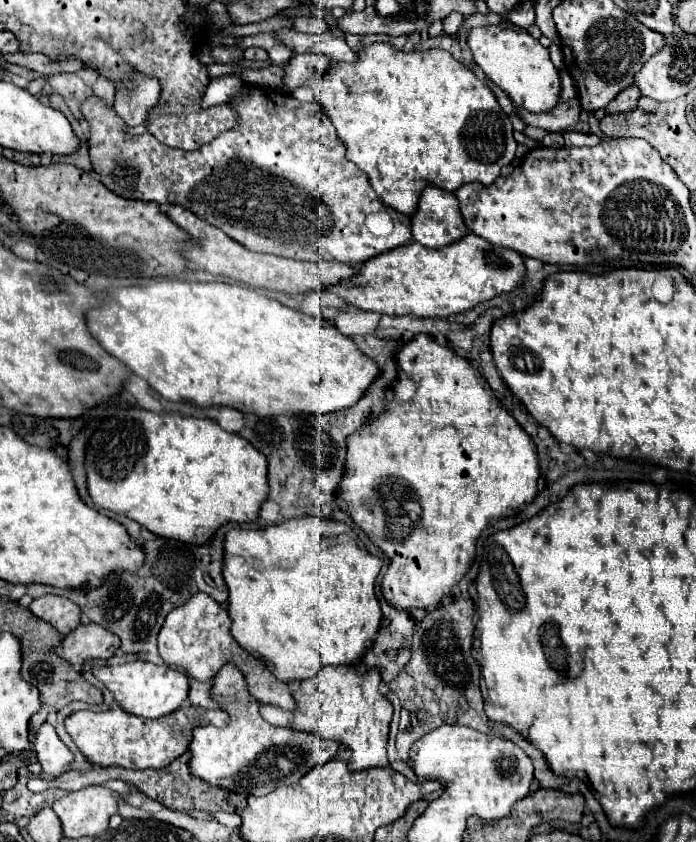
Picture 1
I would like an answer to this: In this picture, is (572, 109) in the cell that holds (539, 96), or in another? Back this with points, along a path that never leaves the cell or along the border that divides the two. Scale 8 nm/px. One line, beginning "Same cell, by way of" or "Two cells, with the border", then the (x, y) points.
Two cells, with the border (517, 108), (525, 109), (525, 112), (542, 114), (552, 112), (552, 109), (555, 109), (559, 105), (559, 102), (561, 100)

